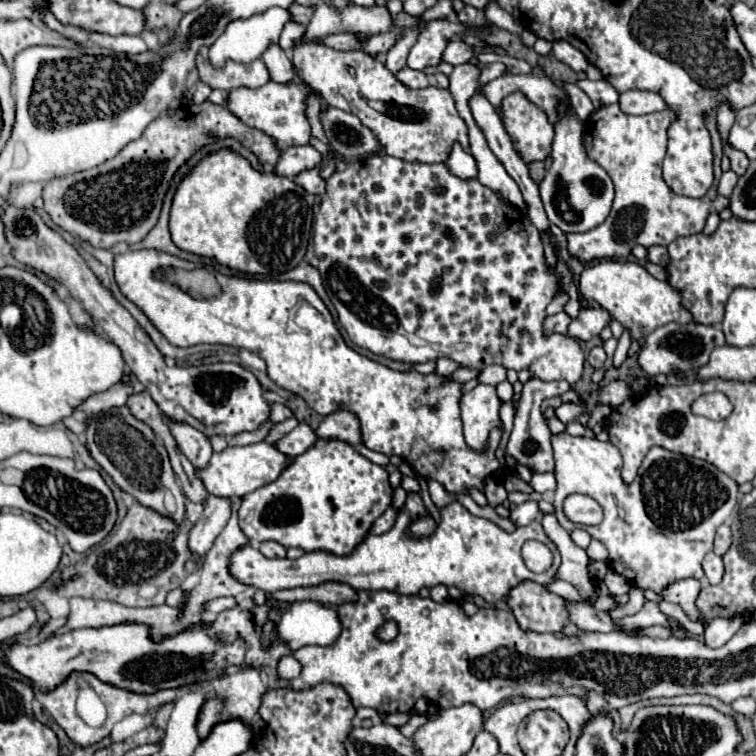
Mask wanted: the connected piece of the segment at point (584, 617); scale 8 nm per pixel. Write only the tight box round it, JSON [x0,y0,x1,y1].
[564,600,618,632]

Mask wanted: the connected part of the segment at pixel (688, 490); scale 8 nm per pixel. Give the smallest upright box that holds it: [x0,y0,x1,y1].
[552,432,738,592]

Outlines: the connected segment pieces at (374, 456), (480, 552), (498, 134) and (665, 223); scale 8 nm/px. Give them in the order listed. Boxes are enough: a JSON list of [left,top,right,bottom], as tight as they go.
[[316,408,388,466],[228,494,560,604],[468,92,556,268],[566,104,728,262]]

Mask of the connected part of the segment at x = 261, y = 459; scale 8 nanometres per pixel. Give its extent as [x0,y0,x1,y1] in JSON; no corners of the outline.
[196,442,294,498]

